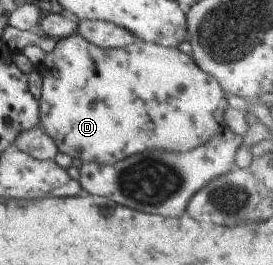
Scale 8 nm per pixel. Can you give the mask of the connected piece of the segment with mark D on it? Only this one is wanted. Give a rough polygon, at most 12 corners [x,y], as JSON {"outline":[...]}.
{"outline":[[74,32],[34,67],[60,153],[116,163],[226,129],[176,46]]}

